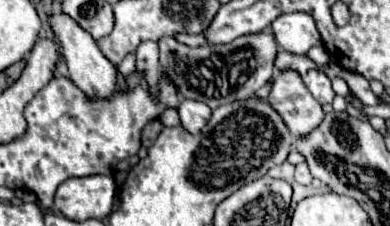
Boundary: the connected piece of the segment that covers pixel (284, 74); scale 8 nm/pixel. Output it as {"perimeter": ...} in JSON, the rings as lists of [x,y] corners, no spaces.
{"perimeter":[[[281,70],[271,78],[267,102],[281,114],[293,136],[307,136],[323,120],[321,104],[303,84],[297,70]]]}

